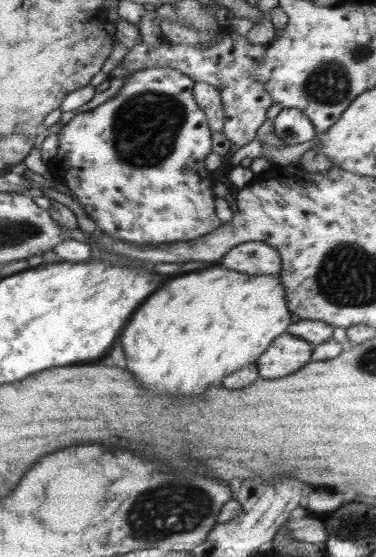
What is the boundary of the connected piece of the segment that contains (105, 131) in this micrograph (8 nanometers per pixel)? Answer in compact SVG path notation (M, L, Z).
M168 67L146 68L134 71L131 75L124 77L122 85L117 93L106 99L97 107L75 115L57 132L57 151L55 155L46 163L46 167L56 182L60 182L73 194L73 199L80 206L83 212L94 221L96 232L102 232L111 236L112 240L118 242L128 242L134 246L156 246L156 244L180 243L195 240L221 225L221 221L216 218L214 212L215 195L212 192L213 176L212 172L204 168L204 157L211 152L211 138L206 117L198 105L195 103L192 87L193 80L188 76Z

